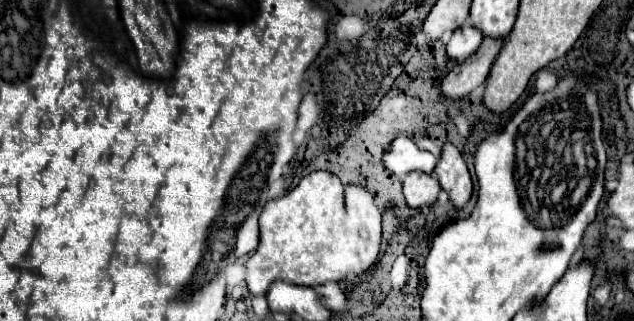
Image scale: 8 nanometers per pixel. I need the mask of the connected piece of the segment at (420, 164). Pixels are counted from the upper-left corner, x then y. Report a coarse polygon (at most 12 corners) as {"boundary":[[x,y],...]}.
{"boundary":[[409,137],[383,153],[383,167],[399,177],[433,173],[437,157]]}

